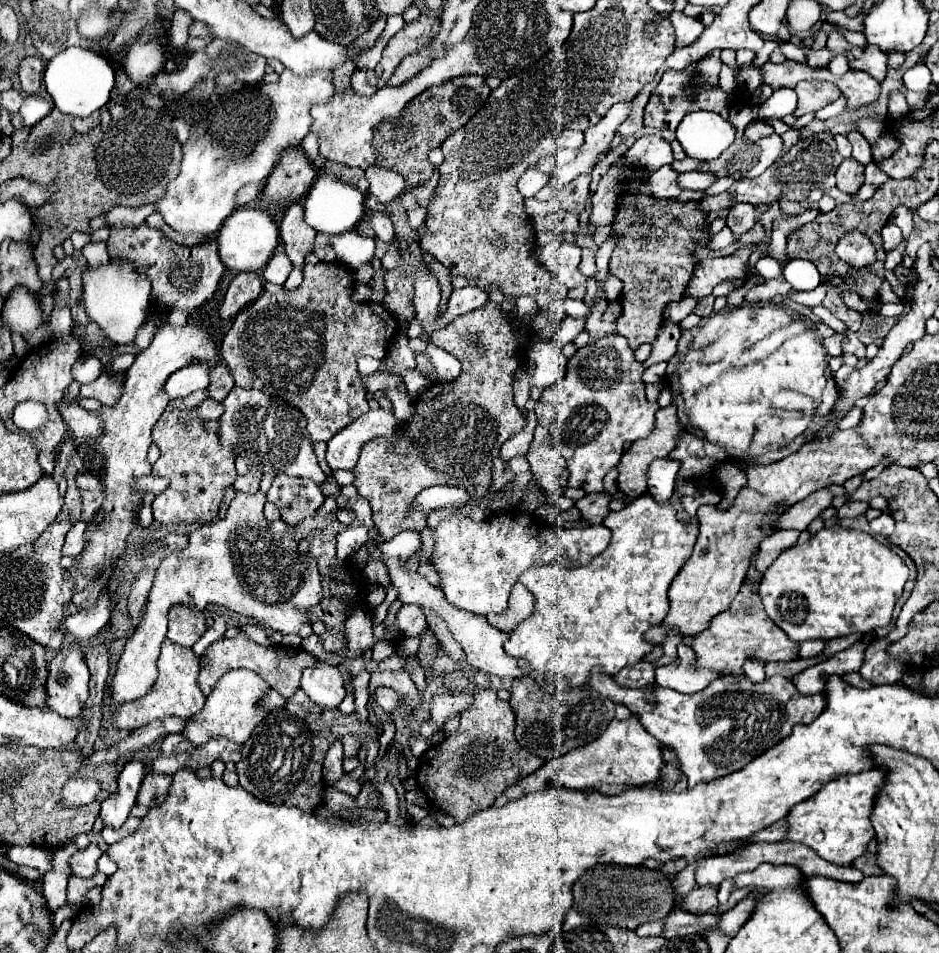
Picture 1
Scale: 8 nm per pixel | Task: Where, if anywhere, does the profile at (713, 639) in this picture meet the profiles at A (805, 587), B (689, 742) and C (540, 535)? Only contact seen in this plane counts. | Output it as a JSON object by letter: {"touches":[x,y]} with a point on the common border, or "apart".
{"A":{"touches":[767,613]},"B":{"touches":[731,676]},"C":"apart"}

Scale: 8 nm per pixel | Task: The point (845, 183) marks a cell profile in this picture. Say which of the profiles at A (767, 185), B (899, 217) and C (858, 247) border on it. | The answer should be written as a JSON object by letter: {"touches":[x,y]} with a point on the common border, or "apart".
{"A":{"touches":[835,172]},"B":"apart","C":"apart"}

